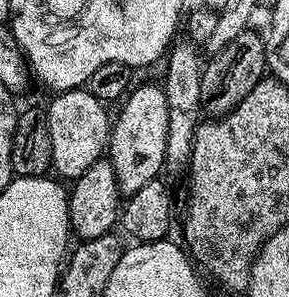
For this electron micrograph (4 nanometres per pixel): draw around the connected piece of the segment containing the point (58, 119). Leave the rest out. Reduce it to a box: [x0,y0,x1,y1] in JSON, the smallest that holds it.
[47,87,111,182]

